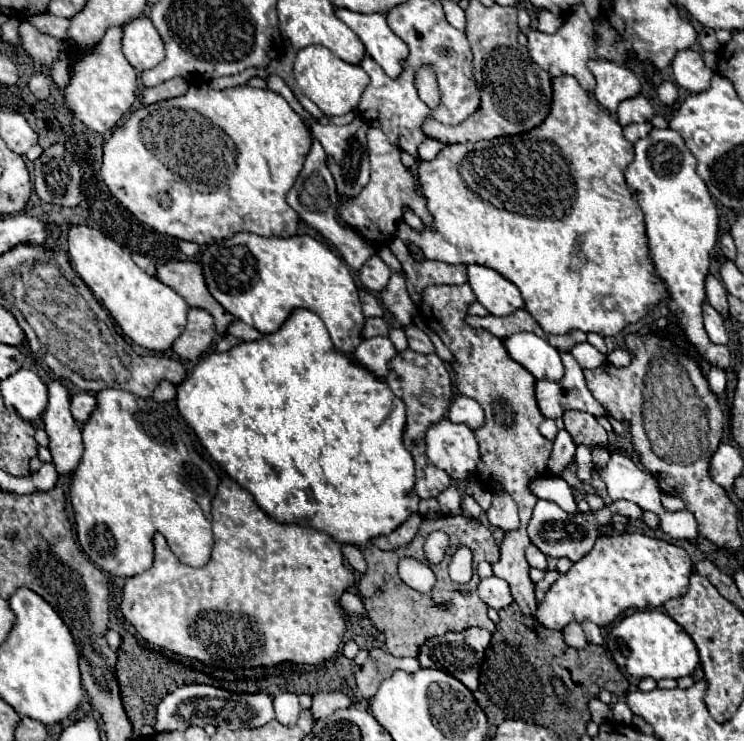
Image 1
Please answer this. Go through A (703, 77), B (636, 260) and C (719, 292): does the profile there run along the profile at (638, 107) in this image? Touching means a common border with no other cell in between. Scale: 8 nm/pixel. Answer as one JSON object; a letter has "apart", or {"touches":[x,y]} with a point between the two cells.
{"A":"apart","B":{"touches":[617,120]},"C":"apart"}

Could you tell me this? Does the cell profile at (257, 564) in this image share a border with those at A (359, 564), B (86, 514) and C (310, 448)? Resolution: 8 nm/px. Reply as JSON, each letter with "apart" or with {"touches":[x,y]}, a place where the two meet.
{"A":{"touches":[342,552]},"B":{"touches":[180,560]},"C":{"touches":[314,530]}}

